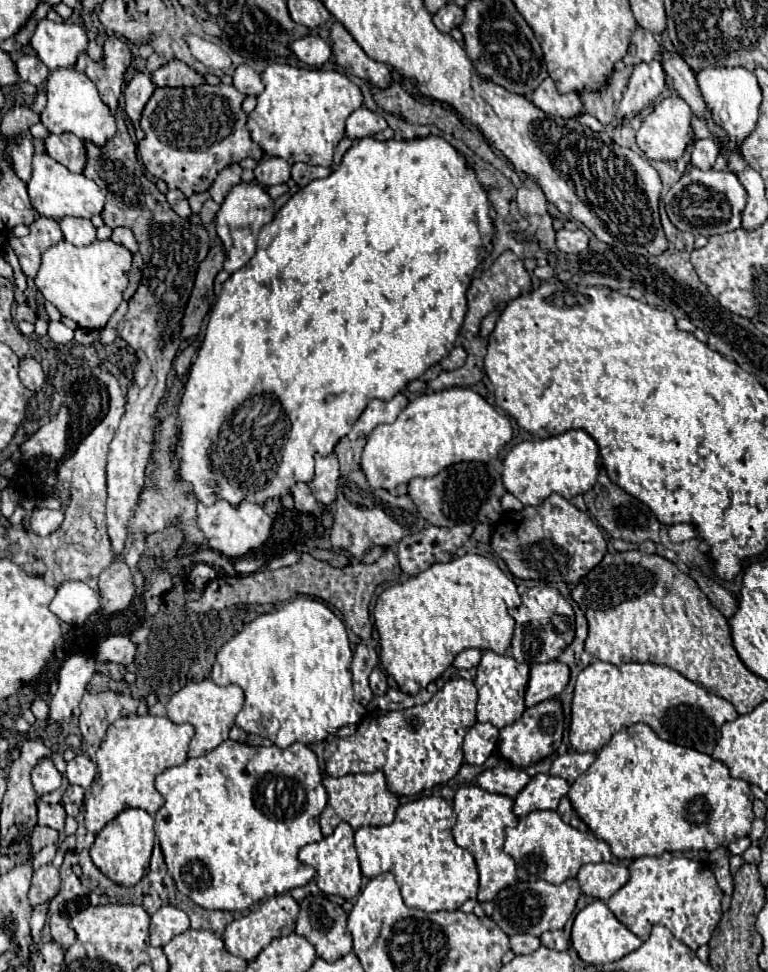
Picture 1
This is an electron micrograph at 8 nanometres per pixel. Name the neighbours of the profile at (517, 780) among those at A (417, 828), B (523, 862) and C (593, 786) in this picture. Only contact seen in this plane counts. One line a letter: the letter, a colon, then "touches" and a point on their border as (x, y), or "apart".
A: apart
B: apart
C: apart

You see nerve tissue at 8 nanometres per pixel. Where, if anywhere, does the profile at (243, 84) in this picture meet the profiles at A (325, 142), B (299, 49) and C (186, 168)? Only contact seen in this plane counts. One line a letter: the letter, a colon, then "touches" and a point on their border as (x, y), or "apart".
A: touches (263, 85)
B: apart
C: touches (239, 90)

